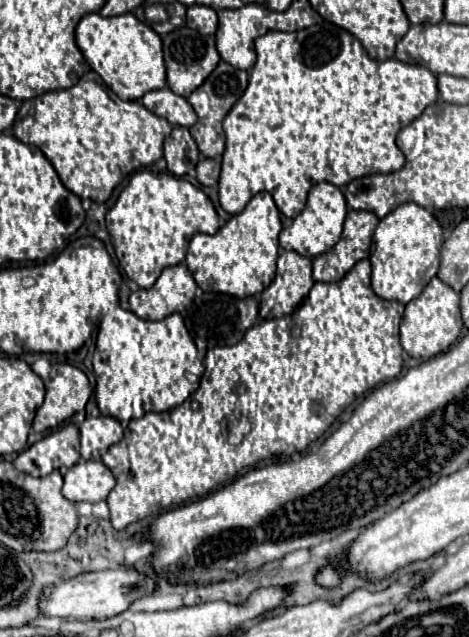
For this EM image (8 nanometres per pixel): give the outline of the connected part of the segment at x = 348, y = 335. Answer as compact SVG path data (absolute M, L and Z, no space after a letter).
M369 259L360 261L356 267L352 267L352 271L348 271L348 275L344 279L340 279L336 283L338 287L338 293L336 295L327 295L327 283L315 282L306 301L290 315L290 317L282 317L282 321L278 319L264 319L260 321L258 325L254 325L252 329L246 331L246 335L236 343L236 345L230 345L230 347L214 347L214 349L208 349L206 357L204 357L204 373L200 377L200 387L198 391L190 397L190 399L196 399L200 401L200 409L196 413L192 413L190 409L190 399L186 399L182 405L174 407L172 411L166 411L166 413L146 413L140 419L132 419L127 428L124 431L124 438L117 444L111 446L107 453L103 456L103 463L112 471L114 477L116 477L116 487L110 491L108 495L108 507L110 507L110 521L114 525L114 529L124 529L126 525L134 523L134 521L140 521L144 517L150 517L150 515L156 515L160 509L166 509L170 505L180 505L188 499L196 499L196 497L206 497L208 491L212 491L214 487L220 487L224 485L226 481L232 479L232 473L228 469L228 463L230 463L230 441L232 441L232 431L234 431L234 477L246 469L248 465L256 465L264 459L272 459L272 457L278 457L280 453L282 455L292 455L294 451L302 451L306 449L312 441L316 441L332 423L334 419L344 411L344 407L348 407L356 395L362 395L366 393L368 389L374 389L378 383L382 381L388 381L388 379L394 379L398 377L398 373L401 372L403 367L402 353L403 349L400 347L399 339L399 325L402 319L405 305L396 301L386 301L380 299L371 287L371 263Z

